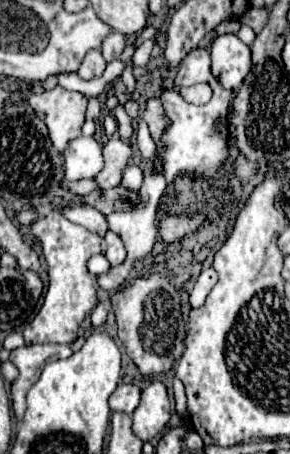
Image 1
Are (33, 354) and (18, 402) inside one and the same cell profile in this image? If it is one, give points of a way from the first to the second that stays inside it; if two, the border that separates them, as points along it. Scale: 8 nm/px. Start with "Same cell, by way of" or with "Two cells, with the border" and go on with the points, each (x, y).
Same cell, by way of (22, 370), (22, 377)

